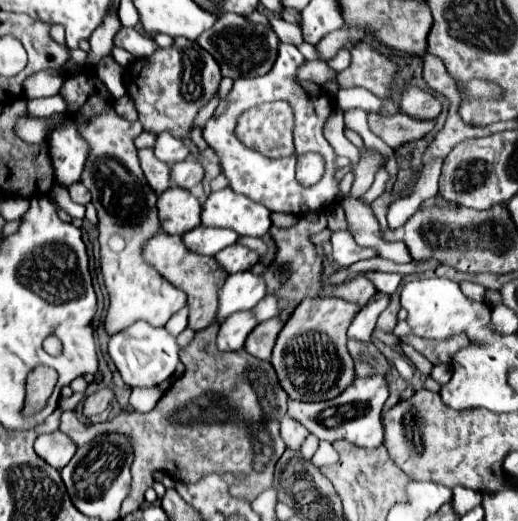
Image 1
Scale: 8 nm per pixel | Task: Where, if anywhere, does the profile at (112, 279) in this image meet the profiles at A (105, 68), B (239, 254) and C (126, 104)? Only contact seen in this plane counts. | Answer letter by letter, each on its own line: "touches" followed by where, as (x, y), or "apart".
A: touches (104, 83)
B: apart
C: touches (121, 115)

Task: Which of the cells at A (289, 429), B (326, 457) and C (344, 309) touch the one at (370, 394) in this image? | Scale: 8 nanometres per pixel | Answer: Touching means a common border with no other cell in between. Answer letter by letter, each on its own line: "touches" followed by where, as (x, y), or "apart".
A: touches (298, 422)
B: touches (326, 441)
C: touches (327, 399)

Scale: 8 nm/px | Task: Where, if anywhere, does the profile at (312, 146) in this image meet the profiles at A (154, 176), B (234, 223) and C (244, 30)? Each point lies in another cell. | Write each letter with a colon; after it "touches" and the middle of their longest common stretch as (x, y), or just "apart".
A: apart
B: touches (249, 198)
C: touches (267, 71)

